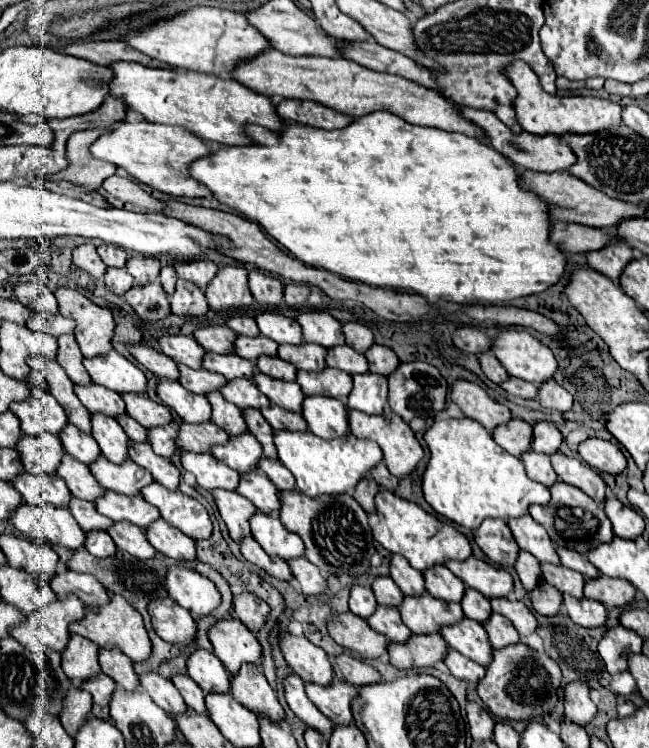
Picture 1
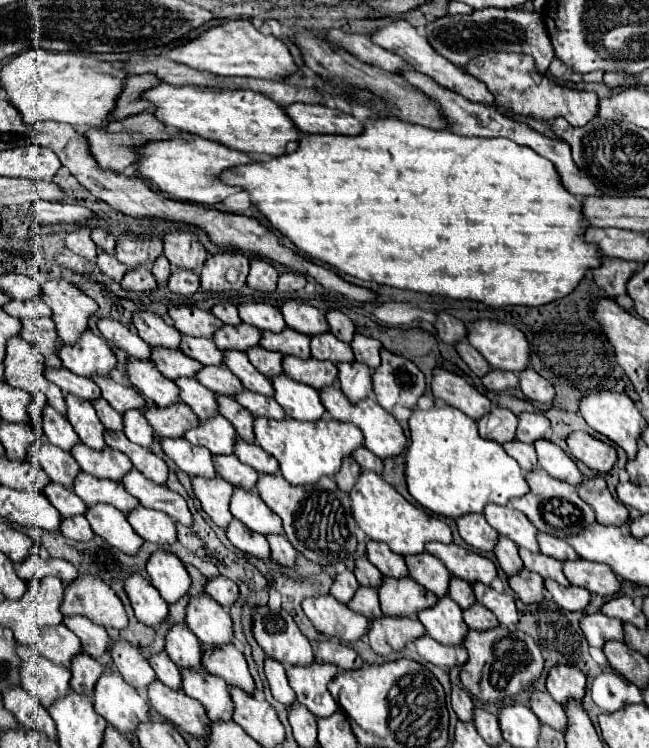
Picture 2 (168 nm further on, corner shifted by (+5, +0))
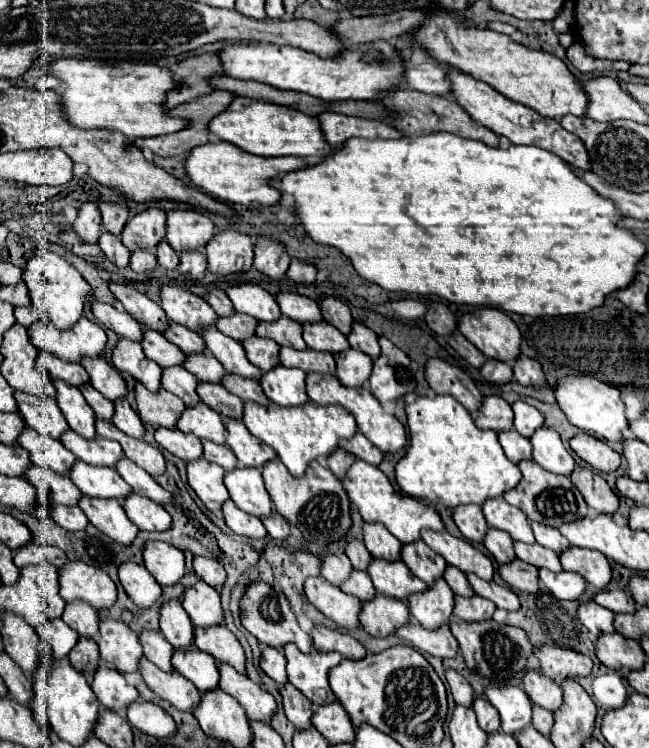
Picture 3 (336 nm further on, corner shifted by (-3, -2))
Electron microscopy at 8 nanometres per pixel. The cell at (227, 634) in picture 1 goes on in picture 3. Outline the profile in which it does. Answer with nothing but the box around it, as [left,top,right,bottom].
[181,579,223,627]

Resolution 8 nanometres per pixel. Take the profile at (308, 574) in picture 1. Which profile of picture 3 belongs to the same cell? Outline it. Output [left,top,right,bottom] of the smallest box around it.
[261,511,289,541]

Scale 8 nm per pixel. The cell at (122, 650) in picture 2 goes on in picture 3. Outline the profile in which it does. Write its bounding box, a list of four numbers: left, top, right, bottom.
[99,619,143,673]

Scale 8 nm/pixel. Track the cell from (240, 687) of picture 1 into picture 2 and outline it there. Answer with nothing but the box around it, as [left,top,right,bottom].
[205,645,255,695]

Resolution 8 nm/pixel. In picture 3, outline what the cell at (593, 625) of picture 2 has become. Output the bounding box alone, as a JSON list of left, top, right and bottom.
[577,601,613,637]

